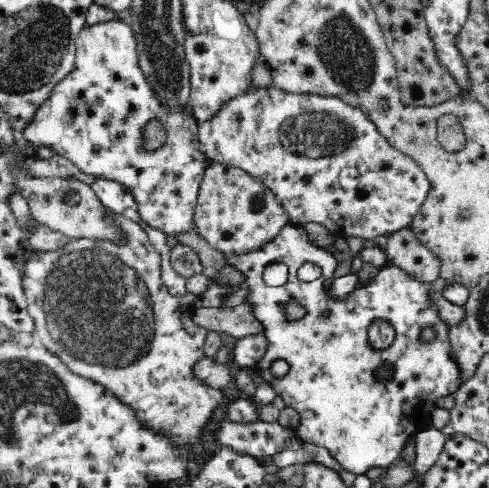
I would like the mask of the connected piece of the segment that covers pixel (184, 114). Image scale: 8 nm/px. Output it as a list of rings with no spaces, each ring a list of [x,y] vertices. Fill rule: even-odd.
[[[114,17],[108,21],[87,24],[76,38],[75,65],[52,89],[48,99],[36,112],[32,123],[23,133],[23,139],[41,143],[71,159],[86,173],[95,173],[106,179],[115,179],[127,185],[134,194],[144,222],[156,227],[166,236],[179,238],[198,233],[196,209],[199,185],[210,159],[199,138],[200,122],[190,107],[179,101],[168,101],[156,91],[140,65],[139,39],[130,20]],[[148,119],[160,119],[165,125],[167,139],[160,149],[148,153],[140,149],[140,129]]]

